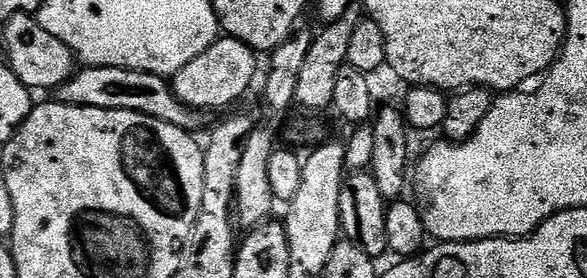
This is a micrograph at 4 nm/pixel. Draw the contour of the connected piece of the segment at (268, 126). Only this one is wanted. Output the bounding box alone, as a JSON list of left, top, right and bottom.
[235,28,314,230]

